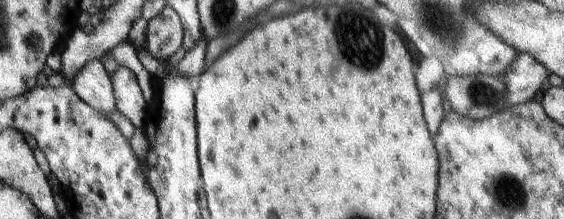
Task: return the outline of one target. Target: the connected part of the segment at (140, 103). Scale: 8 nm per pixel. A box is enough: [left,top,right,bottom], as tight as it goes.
[112,65,151,129]

